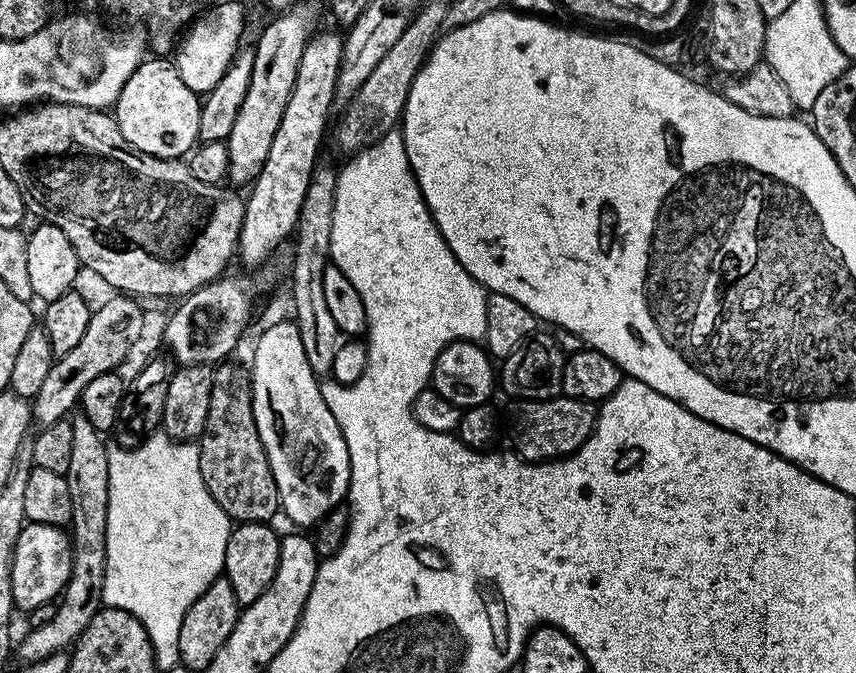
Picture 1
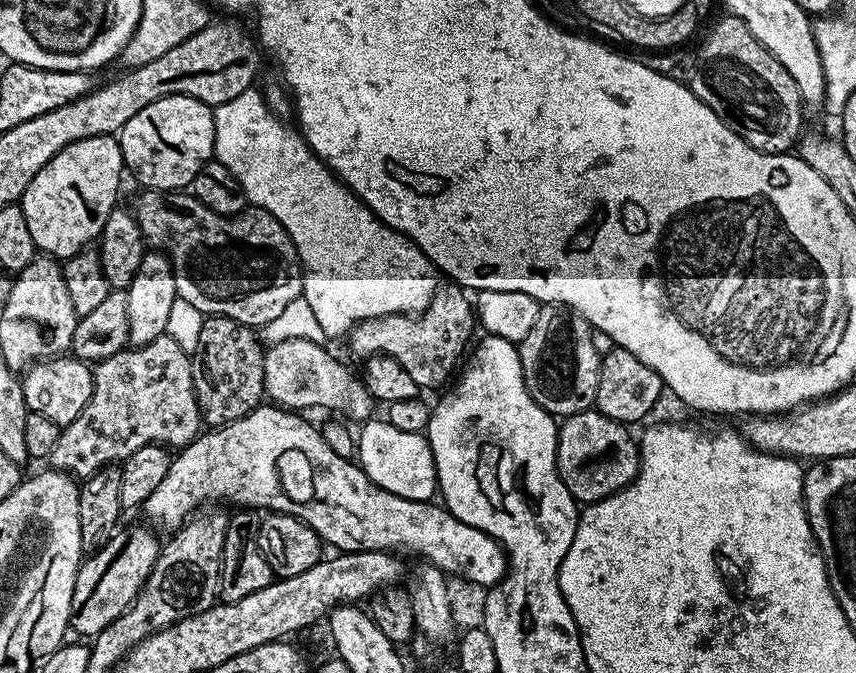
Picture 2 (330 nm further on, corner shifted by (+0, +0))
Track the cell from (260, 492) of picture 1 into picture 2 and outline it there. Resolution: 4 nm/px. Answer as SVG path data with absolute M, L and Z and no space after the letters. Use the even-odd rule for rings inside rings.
M208 316L205 321L196 336L196 353L193 351L190 356L192 377L203 423L219 426L250 414L265 399L266 348L253 329L234 318Z

